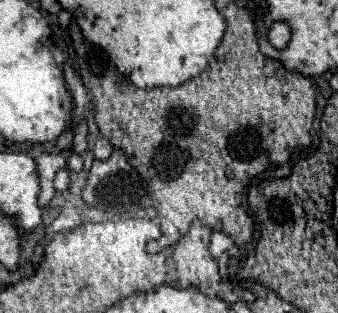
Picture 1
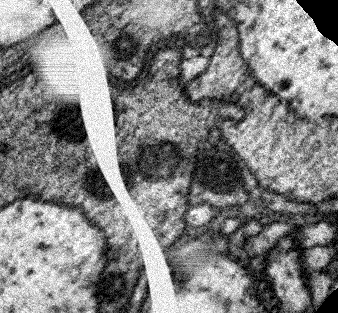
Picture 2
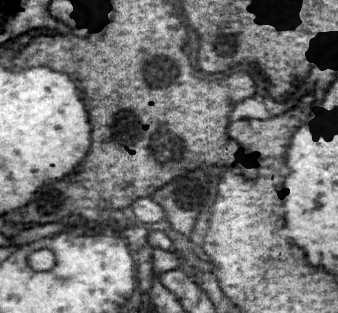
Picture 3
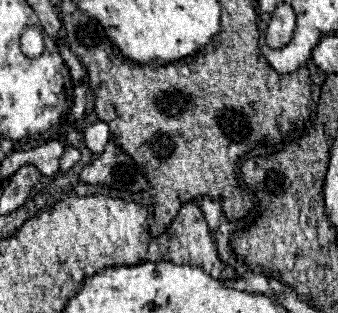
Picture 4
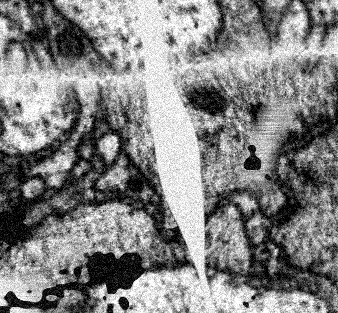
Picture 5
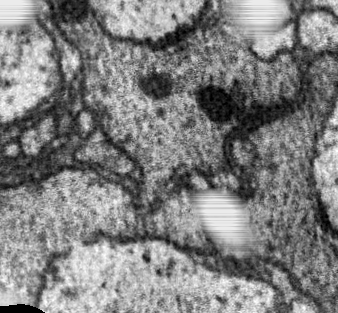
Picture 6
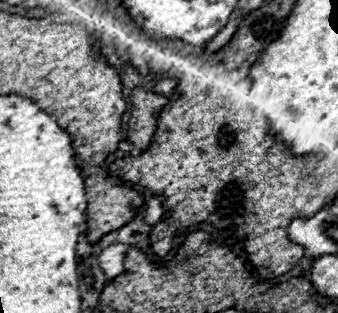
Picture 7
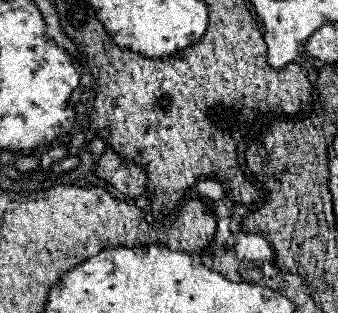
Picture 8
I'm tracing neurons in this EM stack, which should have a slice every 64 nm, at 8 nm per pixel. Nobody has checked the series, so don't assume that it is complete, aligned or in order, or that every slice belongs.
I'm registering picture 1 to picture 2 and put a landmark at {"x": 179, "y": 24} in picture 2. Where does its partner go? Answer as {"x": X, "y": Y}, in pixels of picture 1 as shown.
{"x": 261, "y": 258}

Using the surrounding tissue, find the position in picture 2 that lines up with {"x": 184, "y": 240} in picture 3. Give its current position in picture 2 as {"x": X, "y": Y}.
{"x": 249, "y": 205}

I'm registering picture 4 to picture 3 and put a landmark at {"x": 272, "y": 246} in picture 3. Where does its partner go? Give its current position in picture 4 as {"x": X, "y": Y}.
{"x": 81, "y": 266}

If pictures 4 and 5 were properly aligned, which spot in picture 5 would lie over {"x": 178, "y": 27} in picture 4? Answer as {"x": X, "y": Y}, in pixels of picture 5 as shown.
{"x": 183, "y": 30}

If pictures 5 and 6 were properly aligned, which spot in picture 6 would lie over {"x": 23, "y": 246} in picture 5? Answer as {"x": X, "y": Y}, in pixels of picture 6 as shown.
{"x": 2, "y": 213}

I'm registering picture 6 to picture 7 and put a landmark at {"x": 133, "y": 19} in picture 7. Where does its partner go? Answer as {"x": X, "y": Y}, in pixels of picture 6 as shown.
{"x": 19, "y": 123}

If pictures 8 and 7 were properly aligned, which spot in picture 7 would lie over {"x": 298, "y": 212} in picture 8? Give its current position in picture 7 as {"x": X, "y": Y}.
{"x": 163, "y": 299}

